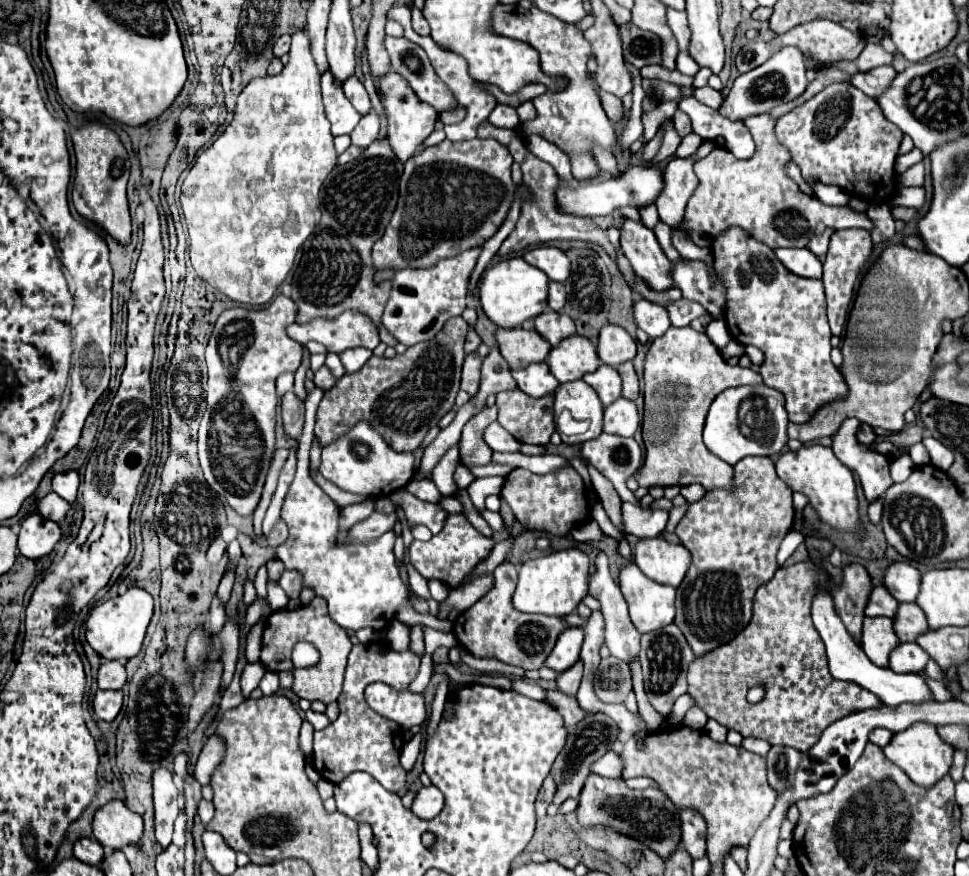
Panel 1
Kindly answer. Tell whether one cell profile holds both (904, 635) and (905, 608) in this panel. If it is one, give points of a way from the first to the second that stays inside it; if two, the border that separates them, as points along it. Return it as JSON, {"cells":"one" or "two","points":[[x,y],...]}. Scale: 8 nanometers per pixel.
{"cells":"one","points":[[902,622]]}

